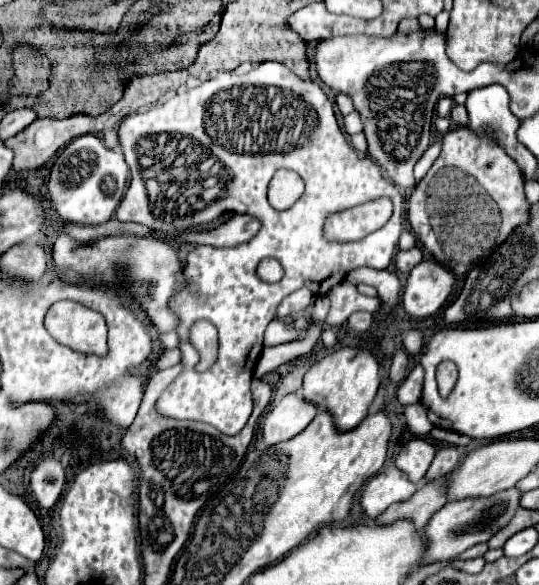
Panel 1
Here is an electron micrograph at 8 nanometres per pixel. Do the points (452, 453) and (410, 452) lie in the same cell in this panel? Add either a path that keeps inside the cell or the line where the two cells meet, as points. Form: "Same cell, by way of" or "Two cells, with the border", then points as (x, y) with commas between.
Two cells, with the border (424, 481), (425, 475), (427, 474), (427, 471), (429, 470), (429, 467), (431, 466), (431, 463), (433, 462), (435, 455), (437, 454), (438, 447)

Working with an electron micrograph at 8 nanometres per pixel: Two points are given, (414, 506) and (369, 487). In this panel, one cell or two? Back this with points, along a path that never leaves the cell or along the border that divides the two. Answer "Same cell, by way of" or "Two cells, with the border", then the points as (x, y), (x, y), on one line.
Two cells, with the border (375, 520), (391, 505), (399, 503), (399, 501), (406, 501), (409, 497), (412, 497), (417, 492), (419, 485)

